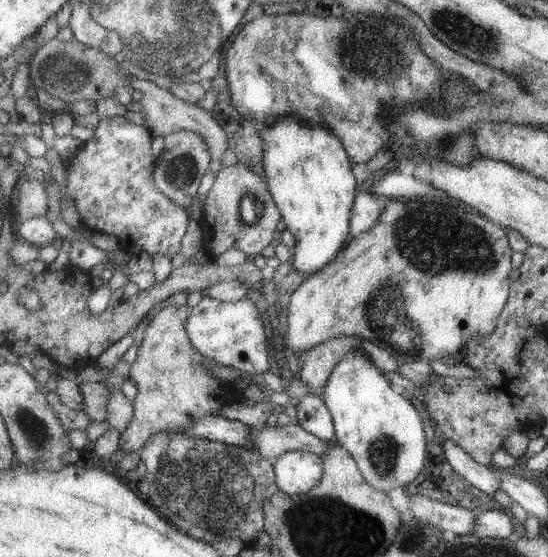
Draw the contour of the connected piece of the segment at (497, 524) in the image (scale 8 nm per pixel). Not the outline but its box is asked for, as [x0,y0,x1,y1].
[471,509,515,539]

